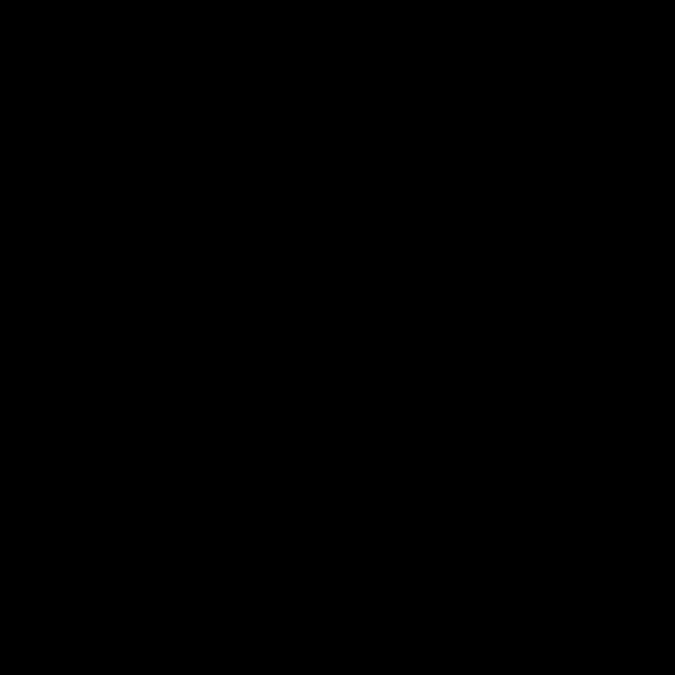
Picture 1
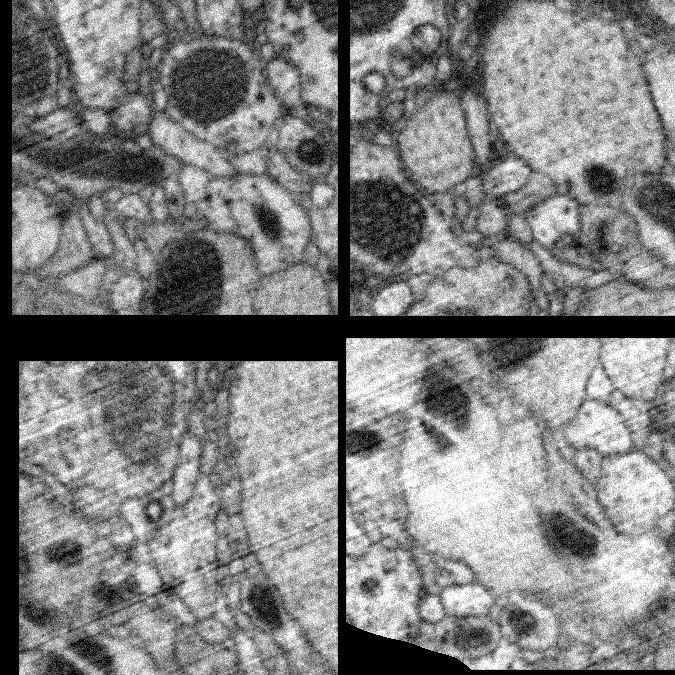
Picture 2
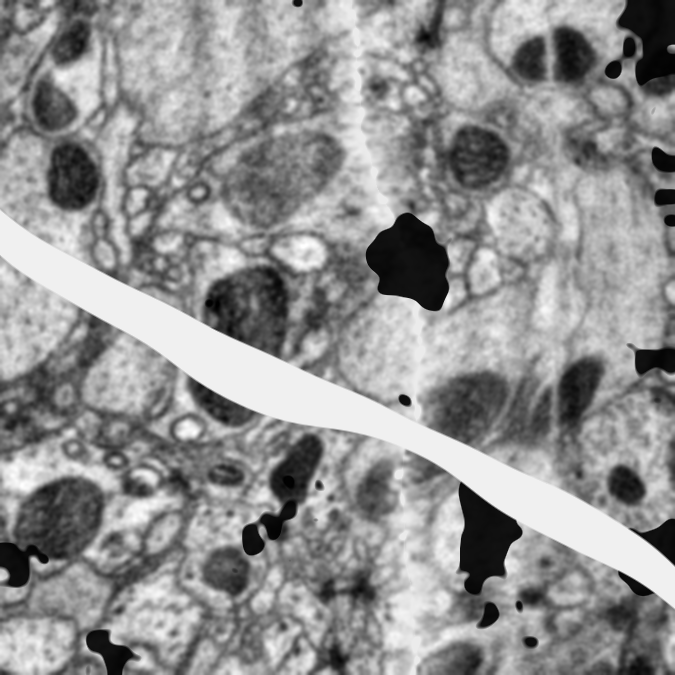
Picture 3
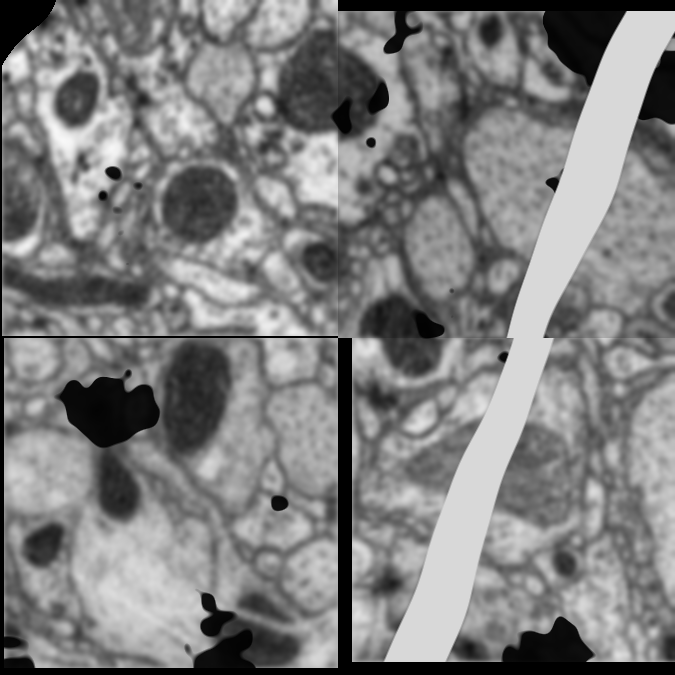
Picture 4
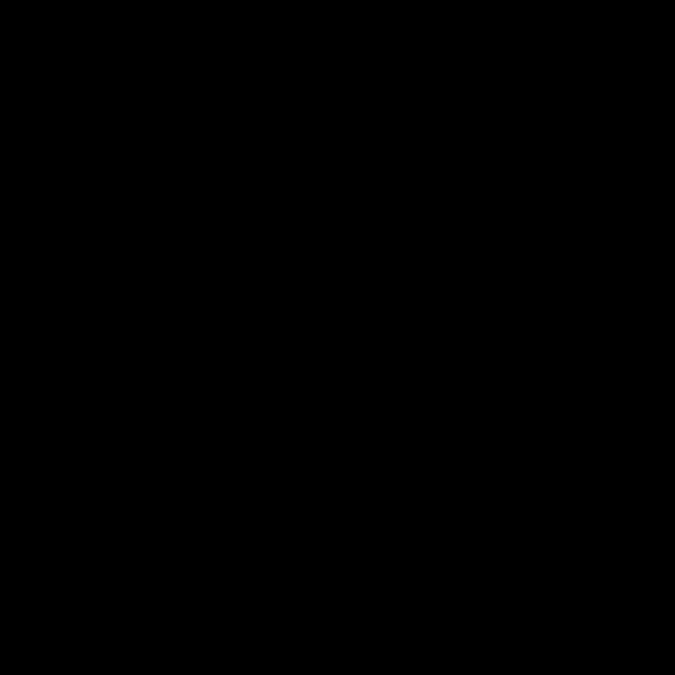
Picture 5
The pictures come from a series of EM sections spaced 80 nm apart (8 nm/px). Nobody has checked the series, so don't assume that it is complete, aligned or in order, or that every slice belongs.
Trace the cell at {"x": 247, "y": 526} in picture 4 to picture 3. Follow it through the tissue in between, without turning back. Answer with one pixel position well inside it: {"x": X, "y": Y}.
{"x": 486, "y": 269}

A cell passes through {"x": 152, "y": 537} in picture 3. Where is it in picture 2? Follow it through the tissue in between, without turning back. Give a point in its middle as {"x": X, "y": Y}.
{"x": 282, "y": 77}

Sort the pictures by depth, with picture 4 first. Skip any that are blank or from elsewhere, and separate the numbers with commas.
4, 2, 3

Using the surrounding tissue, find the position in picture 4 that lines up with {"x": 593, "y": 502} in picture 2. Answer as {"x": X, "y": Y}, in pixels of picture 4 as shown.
{"x": 277, "y": 599}

